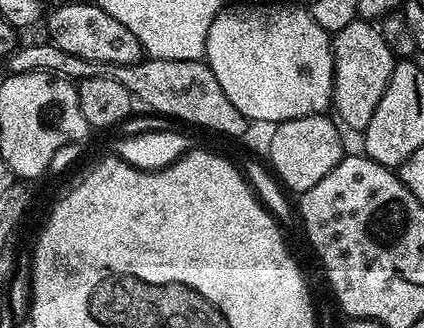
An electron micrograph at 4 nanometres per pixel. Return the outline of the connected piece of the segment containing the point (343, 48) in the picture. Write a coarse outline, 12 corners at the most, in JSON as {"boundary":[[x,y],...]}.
{"boundary":[[377,23],[333,33],[337,119],[364,130],[396,57]]}

